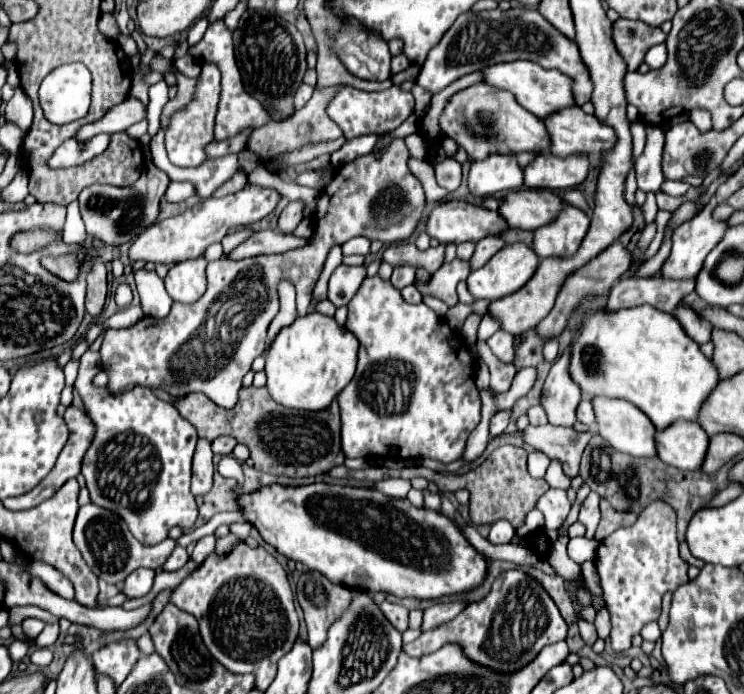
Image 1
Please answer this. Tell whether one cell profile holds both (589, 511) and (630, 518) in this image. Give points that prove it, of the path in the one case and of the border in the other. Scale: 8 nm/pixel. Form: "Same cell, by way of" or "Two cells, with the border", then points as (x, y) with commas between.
Two cells, with the border (595, 539), (595, 532), (601, 519), (601, 511), (599, 506), (599, 500), (601, 498)

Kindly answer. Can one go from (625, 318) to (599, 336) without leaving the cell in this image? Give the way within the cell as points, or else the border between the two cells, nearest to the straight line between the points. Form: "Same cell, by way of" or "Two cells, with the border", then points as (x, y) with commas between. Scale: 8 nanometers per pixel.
Same cell, by way of (613, 331)

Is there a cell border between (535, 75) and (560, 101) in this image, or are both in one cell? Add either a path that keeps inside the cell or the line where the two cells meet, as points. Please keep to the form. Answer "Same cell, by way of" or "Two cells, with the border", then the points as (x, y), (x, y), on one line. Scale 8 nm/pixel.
Same cell, by way of (550, 87)

